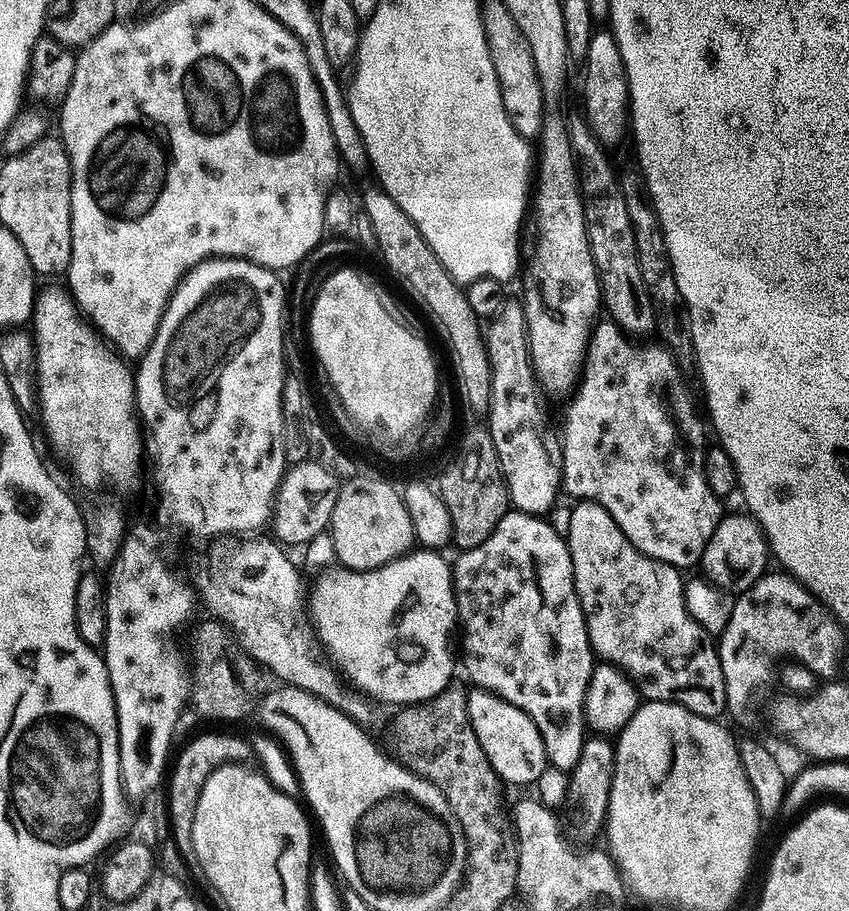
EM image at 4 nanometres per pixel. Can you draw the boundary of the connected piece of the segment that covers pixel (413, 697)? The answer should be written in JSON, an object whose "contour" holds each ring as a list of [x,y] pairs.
{"contour":[[[412,550],[371,572],[328,572],[320,578],[322,580],[313,594],[311,591],[310,620],[319,643],[346,677],[347,683],[373,701],[381,700],[395,706],[422,704],[449,687],[452,627],[457,627],[458,613],[452,568],[440,555],[436,550]]]}

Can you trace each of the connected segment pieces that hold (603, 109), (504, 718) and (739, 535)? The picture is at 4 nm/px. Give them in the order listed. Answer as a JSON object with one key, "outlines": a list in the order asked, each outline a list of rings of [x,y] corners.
{"outlines":[[[[598,30],[593,33],[584,65],[586,65],[586,70],[584,72],[584,105],[582,106],[596,137],[605,145],[611,146],[623,132],[626,132],[630,124],[628,82],[624,78],[621,48],[617,44],[613,31],[600,32]]],[[[476,686],[466,696],[468,706],[468,722],[486,758],[490,762],[492,771],[501,781],[508,784],[535,785],[542,770],[549,767],[546,746],[542,742],[542,734],[538,734],[538,726],[518,706],[506,702],[492,692],[486,692]]],[[[732,512],[729,516],[728,513],[721,515],[699,563],[699,567],[704,568],[703,575],[711,584],[725,588],[727,592],[733,594],[750,590],[770,568],[768,537],[764,535],[764,531],[760,529],[760,523],[752,515],[741,512]]]]}

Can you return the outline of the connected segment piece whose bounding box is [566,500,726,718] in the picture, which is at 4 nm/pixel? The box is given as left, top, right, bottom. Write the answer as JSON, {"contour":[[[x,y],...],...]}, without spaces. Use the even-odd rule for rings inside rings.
{"contour":[[[580,500],[571,505],[570,530],[566,537],[572,559],[574,586],[586,622],[592,651],[601,661],[628,673],[645,701],[661,700],[682,706],[699,716],[720,718],[726,712],[726,682],[722,678],[720,654],[713,637],[690,614],[684,601],[686,583],[681,569],[642,554],[622,534],[618,522],[600,504]]]}

